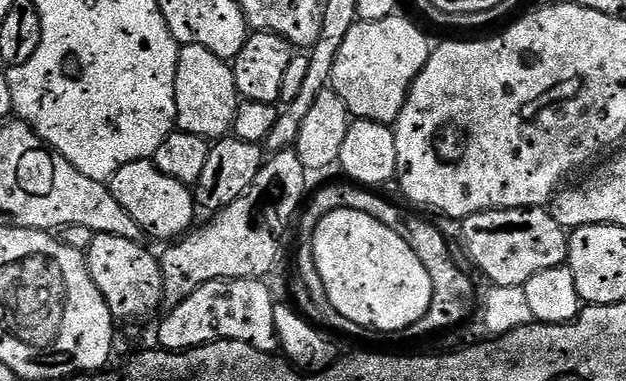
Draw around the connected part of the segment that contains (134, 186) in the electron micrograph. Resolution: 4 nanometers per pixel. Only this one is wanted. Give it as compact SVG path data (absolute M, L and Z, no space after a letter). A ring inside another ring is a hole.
M152 159L122 165L122 169L112 175L110 190L118 205L134 217L145 236L176 241L193 230L192 222L198 214L193 188L182 181L174 181L174 177L166 177L166 173L157 169Z

